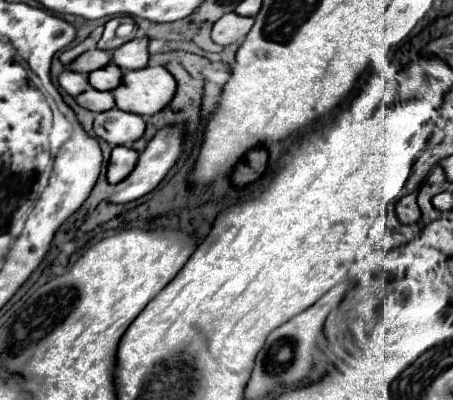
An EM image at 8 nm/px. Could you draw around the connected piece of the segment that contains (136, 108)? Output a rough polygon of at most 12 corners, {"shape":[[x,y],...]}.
{"shape":[[164,67],[126,71],[116,107],[160,113],[176,95]]}

